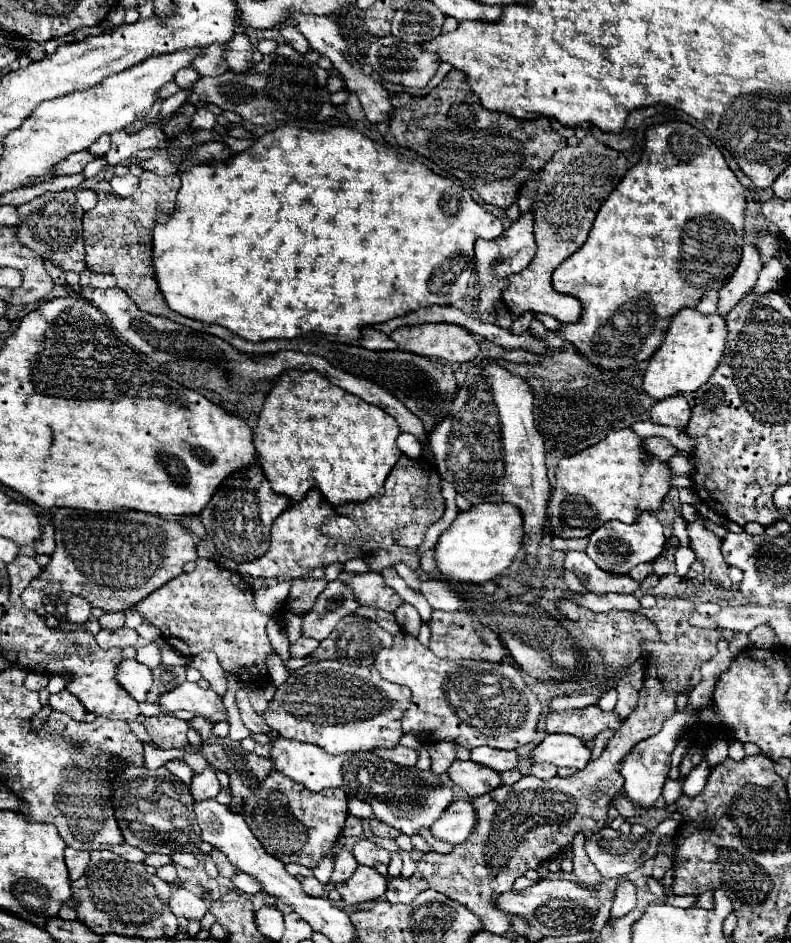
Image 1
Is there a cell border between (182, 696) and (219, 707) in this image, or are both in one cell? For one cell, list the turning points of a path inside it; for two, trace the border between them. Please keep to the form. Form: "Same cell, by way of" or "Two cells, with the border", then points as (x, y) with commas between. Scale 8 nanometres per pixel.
Same cell, by way of (200, 705)

